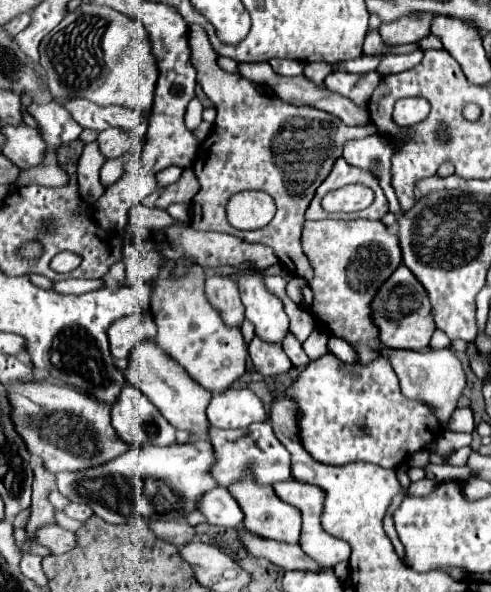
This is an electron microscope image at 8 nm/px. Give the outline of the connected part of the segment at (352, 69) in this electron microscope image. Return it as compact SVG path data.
M361 55L359 59L353 61L341 61L337 65L333 65L335 71L349 71L349 73L367 73L377 69L381 57L369 57L369 55Z

